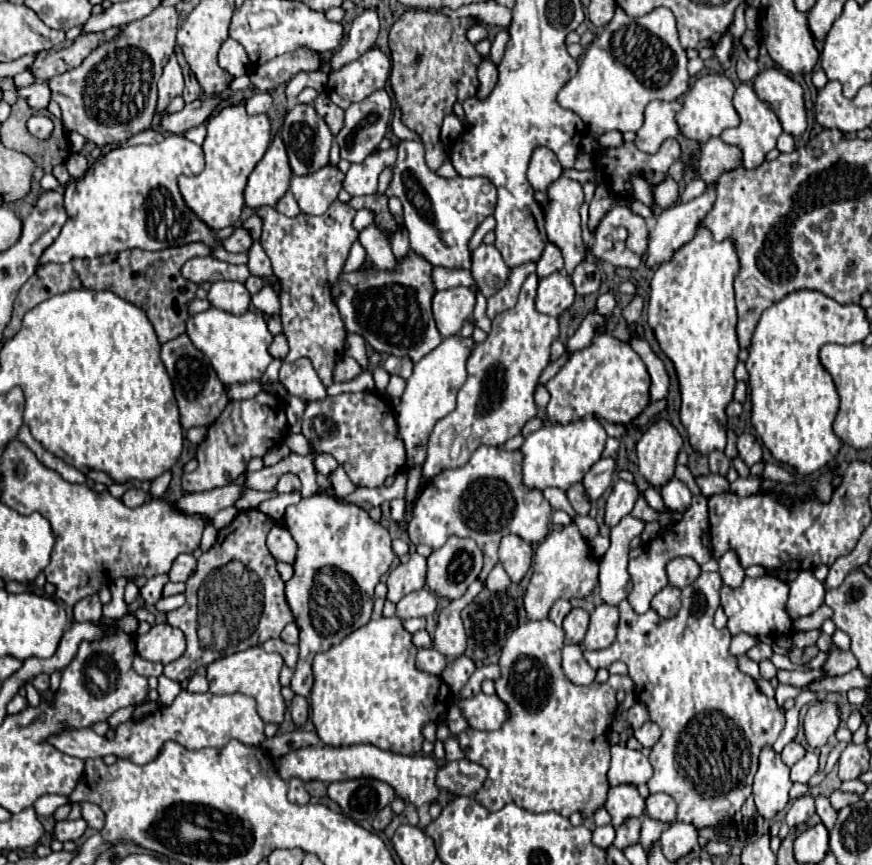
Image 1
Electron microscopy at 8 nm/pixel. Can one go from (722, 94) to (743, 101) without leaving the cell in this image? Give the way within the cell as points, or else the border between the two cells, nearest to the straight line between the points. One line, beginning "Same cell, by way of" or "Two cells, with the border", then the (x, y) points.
Two cells, with the border (719, 137), (725, 130), (737, 127), (740, 124), (740, 116), (738, 115), (738, 112), (736, 111), (736, 108), (733, 104), (733, 98), (736, 87)

